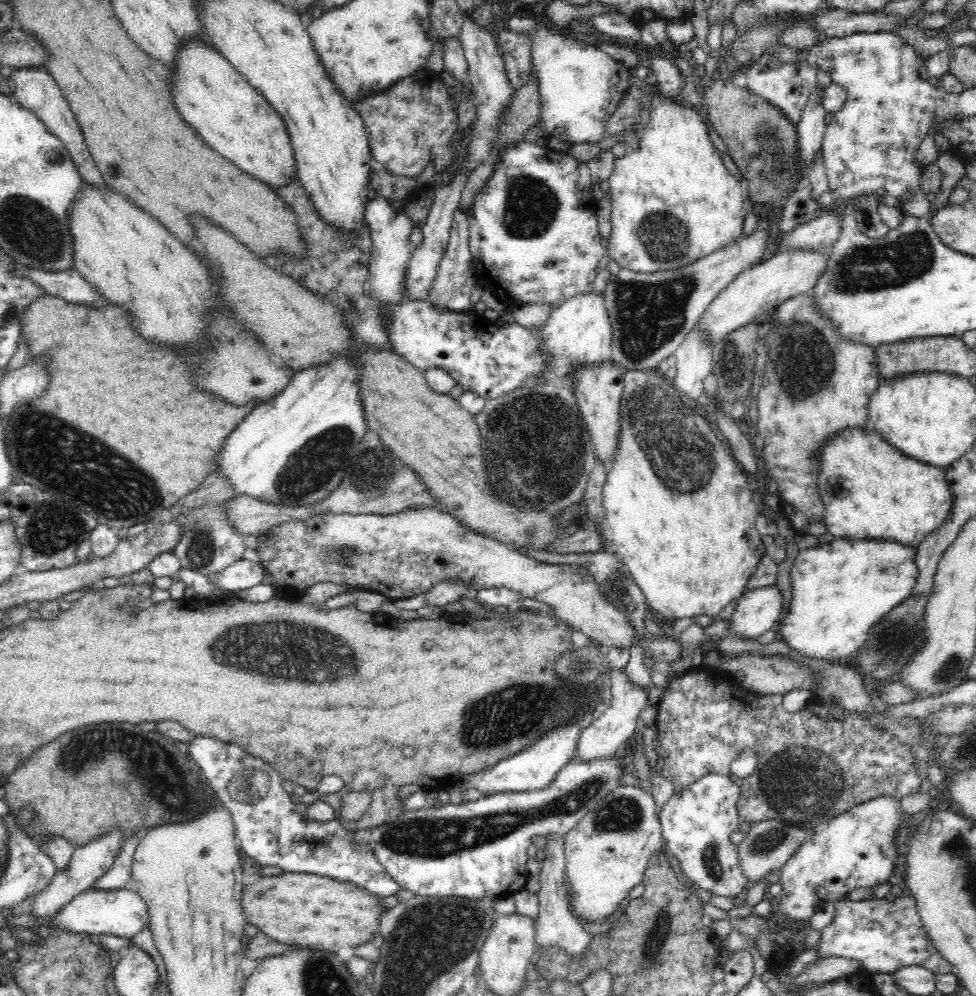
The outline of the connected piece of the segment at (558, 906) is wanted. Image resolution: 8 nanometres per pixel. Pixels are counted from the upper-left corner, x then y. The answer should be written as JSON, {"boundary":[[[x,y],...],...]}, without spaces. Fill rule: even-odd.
{"boundary":[[[548,834],[547,845],[544,852],[546,858],[541,862],[541,871],[534,879],[538,880],[538,888],[535,890],[539,898],[539,915],[535,920],[535,947],[550,948],[560,947],[564,954],[572,957],[572,961],[577,962],[581,954],[589,945],[592,934],[585,931],[577,918],[568,909],[567,887],[565,881],[566,856],[565,839],[559,834]]]}

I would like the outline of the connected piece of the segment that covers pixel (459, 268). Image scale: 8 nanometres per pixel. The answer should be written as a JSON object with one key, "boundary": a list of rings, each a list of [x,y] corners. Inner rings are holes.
{"boundary":[[[458,207],[454,213],[451,224],[449,244],[446,246],[446,250],[444,250],[442,260],[438,262],[438,272],[436,272],[436,278],[434,278],[434,282],[432,282],[430,294],[428,294],[428,298],[426,298],[434,310],[436,307],[438,307],[438,310],[446,307],[450,312],[463,312],[467,311],[471,306],[470,295],[472,294],[474,284],[476,284],[478,280],[475,278],[475,272],[473,271],[471,263],[469,221],[469,215]]]}

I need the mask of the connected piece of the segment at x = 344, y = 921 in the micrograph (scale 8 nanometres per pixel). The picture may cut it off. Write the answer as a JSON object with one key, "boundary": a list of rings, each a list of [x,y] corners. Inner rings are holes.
{"boundary":[[[286,872],[272,877],[255,877],[248,879],[244,885],[241,898],[243,915],[249,924],[259,929],[260,937],[278,940],[282,944],[295,945],[298,948],[336,952],[344,946],[360,946],[366,944],[372,936],[378,934],[378,918],[384,914],[384,908],[378,906],[382,898],[357,887],[350,882],[338,882],[327,876],[317,874],[298,874]]]}

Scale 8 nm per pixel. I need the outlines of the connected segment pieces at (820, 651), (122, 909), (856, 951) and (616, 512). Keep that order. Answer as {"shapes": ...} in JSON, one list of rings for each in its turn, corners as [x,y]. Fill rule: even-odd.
{"shapes":[[[[835,537],[830,543],[814,543],[812,547],[802,548],[798,553],[790,573],[790,584],[792,585],[792,600],[790,600],[790,608],[788,614],[781,618],[781,623],[776,629],[782,634],[782,640],[794,652],[800,652],[807,658],[818,658],[828,662],[836,663],[841,658],[851,658],[866,642],[868,632],[896,606],[899,606],[906,598],[912,594],[912,588],[916,585],[916,577],[918,571],[915,565],[916,548],[908,548],[902,546],[893,540],[858,540],[857,538],[838,538]]],[[[86,888],[50,919],[54,927],[62,927],[72,933],[109,934],[127,939],[134,938],[149,926],[148,907],[144,899],[137,892],[123,888],[110,891]]],[[[901,895],[894,901],[887,899],[873,898],[866,901],[852,901],[847,896],[838,898],[834,902],[835,915],[832,922],[823,928],[819,938],[817,948],[817,960],[826,956],[838,956],[838,958],[848,958],[848,960],[858,960],[861,966],[870,974],[893,973],[900,967],[916,965],[922,966],[934,974],[948,974],[955,972],[954,965],[951,965],[932,943],[932,939],[926,933],[924,923],[916,909],[916,899],[914,897]]],[[[655,369],[624,371],[624,388],[620,404],[620,434],[618,434],[618,450],[614,458],[607,461],[606,479],[603,488],[603,505],[606,509],[606,522],[612,533],[613,550],[623,561],[624,570],[642,591],[648,609],[656,610],[664,619],[693,618],[706,615],[716,617],[730,602],[740,599],[747,591],[748,579],[752,576],[758,562],[766,555],[766,547],[762,543],[761,534],[755,527],[759,509],[752,500],[752,492],[746,481],[747,475],[738,468],[736,459],[726,452],[722,442],[714,435],[706,423],[704,415],[696,413],[680,399],[681,393]]]]}

